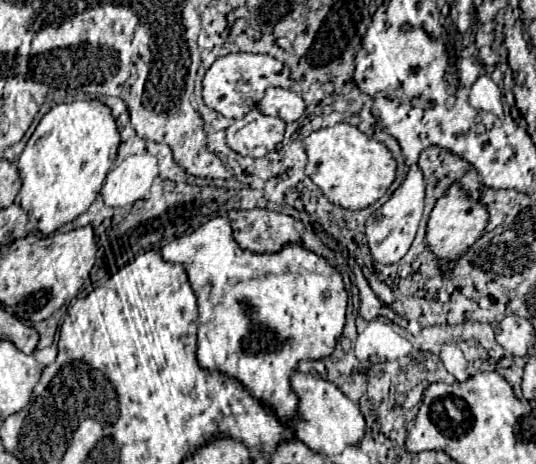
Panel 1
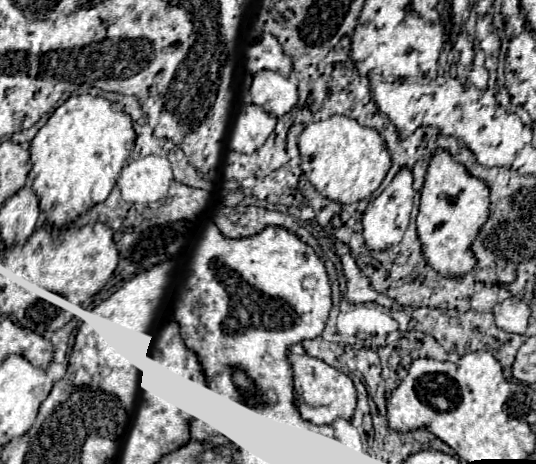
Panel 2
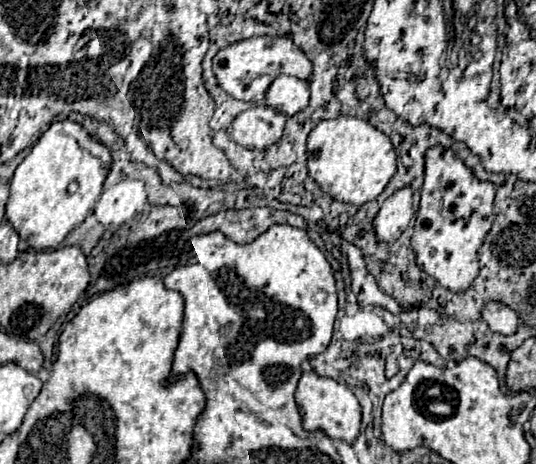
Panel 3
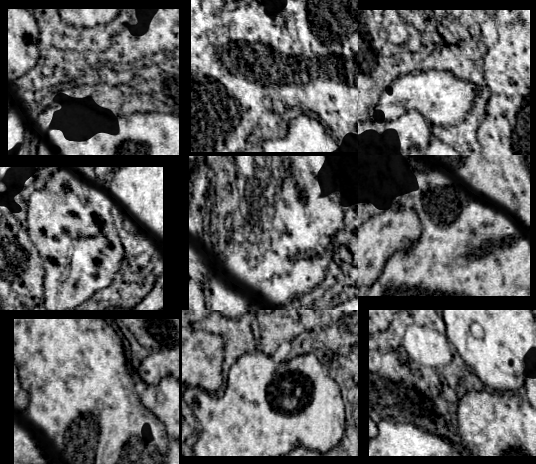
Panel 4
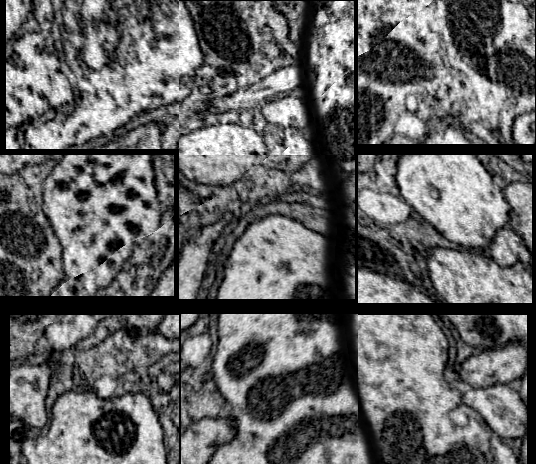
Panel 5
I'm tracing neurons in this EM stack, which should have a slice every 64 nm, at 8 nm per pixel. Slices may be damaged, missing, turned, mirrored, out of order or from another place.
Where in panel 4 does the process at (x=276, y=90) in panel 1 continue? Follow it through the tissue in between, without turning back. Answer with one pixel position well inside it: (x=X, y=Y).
(x=408, y=132)

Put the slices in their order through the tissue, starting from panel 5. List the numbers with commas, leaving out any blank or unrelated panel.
5, 4, 3, 2, 1

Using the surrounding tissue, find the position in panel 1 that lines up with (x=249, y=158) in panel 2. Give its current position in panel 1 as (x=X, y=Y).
(x=259, y=159)

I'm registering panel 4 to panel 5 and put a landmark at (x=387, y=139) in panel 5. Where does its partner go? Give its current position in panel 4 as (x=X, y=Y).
(x=254, y=134)

